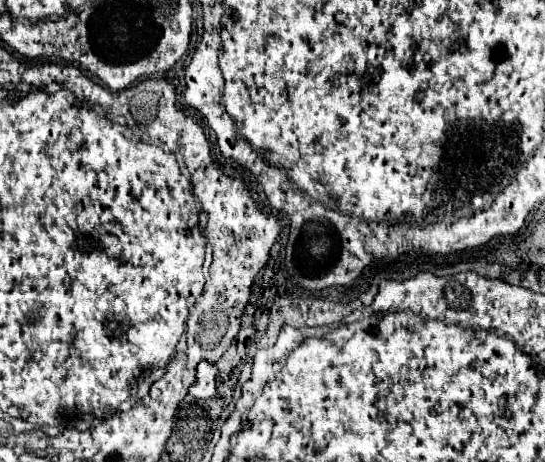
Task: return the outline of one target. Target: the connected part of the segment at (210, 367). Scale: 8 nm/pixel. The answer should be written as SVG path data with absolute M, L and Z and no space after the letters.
M206 359L198 365L196 383L190 387L190 395L196 399L210 399L216 395L216 375L218 369L214 363L208 363Z

